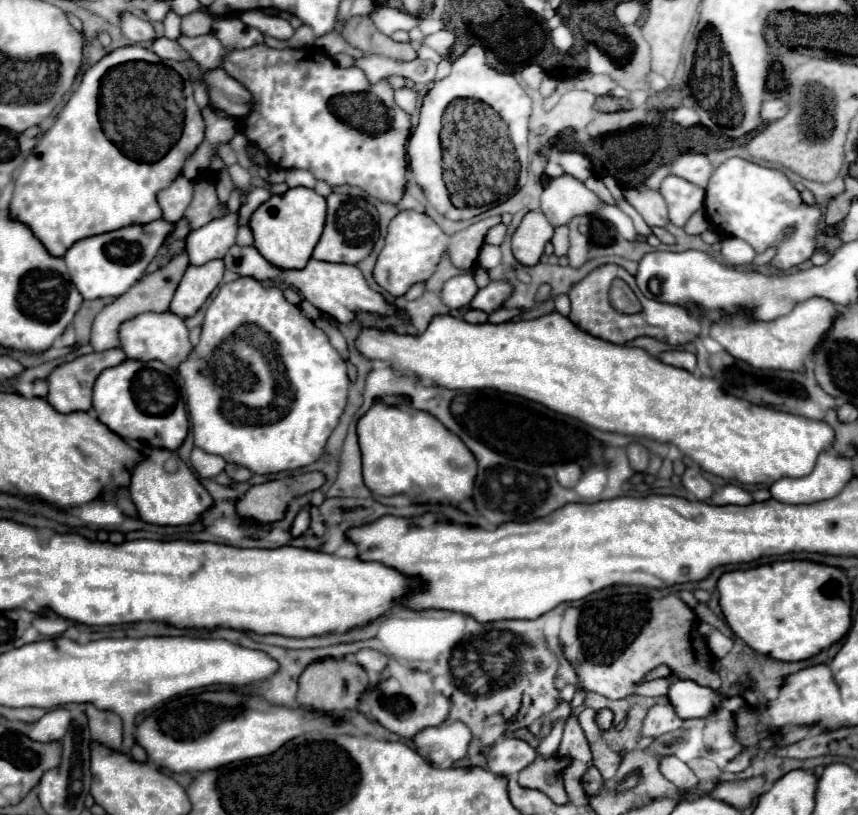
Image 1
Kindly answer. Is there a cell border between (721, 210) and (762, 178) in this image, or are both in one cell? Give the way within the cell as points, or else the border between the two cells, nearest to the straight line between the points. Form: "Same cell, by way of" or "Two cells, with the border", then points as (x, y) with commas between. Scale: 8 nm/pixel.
Same cell, by way of (735, 205)

